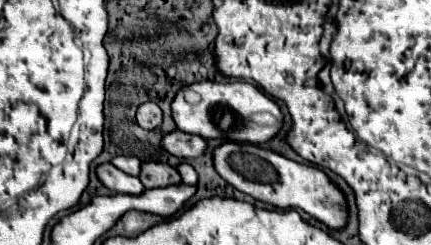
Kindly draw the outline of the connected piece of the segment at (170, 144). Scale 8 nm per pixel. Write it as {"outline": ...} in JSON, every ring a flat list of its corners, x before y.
{"outline":[[179,129,163,135,161,139,161,147,179,157,179,159,191,159,191,157,199,157,203,155,205,151,205,139,201,139,199,135,189,135,189,133,183,133]]}

